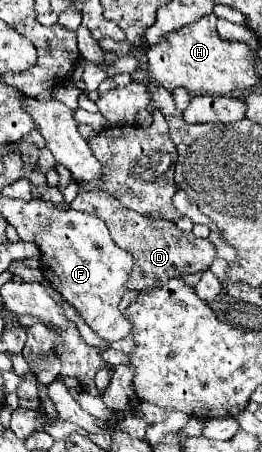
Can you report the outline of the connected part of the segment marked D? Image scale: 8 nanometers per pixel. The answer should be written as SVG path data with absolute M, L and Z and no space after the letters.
M106 191L78 193L78 197L72 201L72 207L78 209L78 211L92 213L92 215L104 219L114 243L120 249L128 251L136 259L126 289L144 291L144 289L150 289L150 287L164 285L170 277L206 271L216 257L216 249L210 241L196 239L192 233L180 231L172 221L162 221L162 219L152 219L152 217L138 215L136 211L122 207L122 203Z

